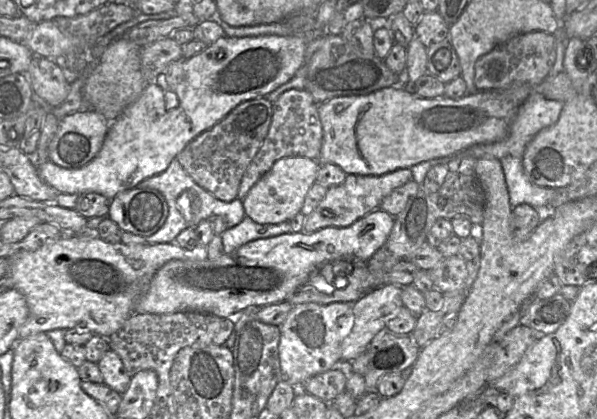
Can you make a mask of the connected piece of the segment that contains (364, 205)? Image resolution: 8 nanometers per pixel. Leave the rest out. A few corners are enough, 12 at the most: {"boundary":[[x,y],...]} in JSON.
{"boundary":[[409,168],[347,174],[305,216],[303,231],[348,227],[411,180]]}

